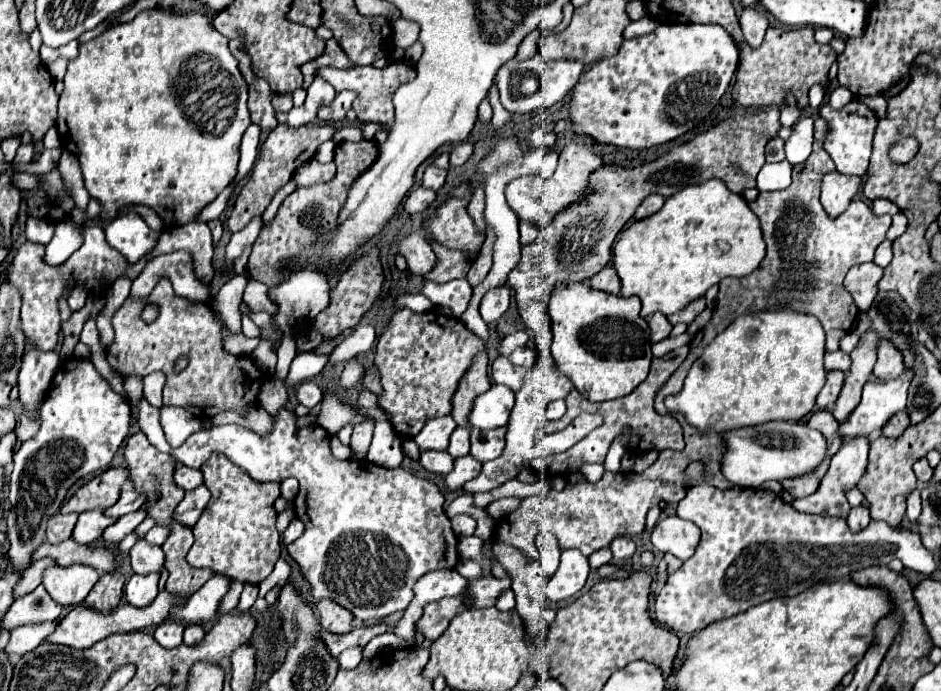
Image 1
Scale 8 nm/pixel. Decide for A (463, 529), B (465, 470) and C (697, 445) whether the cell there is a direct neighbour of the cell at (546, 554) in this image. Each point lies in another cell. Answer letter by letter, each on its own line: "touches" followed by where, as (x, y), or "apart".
A: apart
B: apart
C: touches (559, 544)

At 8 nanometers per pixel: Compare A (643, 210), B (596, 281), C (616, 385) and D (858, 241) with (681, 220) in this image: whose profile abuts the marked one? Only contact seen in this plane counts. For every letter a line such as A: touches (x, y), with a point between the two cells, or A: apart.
A: touches (652, 213)
B: touches (618, 276)
C: touches (640, 303)
D: touches (764, 246)

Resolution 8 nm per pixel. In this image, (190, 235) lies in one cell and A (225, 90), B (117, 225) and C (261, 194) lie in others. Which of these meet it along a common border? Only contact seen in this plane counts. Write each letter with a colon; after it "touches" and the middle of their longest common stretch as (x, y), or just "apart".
A: touches (180, 225)
B: touches (154, 247)
C: apart

